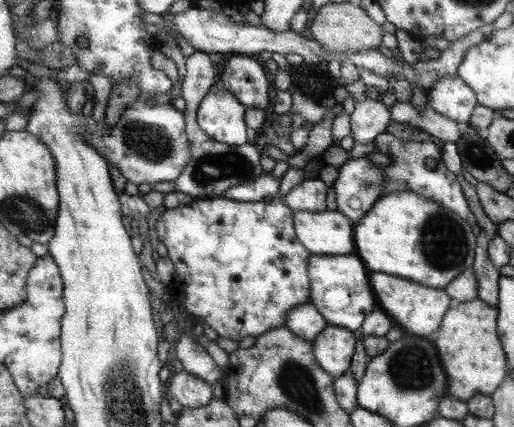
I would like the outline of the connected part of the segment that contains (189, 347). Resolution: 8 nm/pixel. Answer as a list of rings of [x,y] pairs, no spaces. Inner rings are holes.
[[[181,333],[174,349],[175,358],[181,362],[183,372],[211,384],[222,375],[223,370],[215,365],[207,351],[189,335]]]

